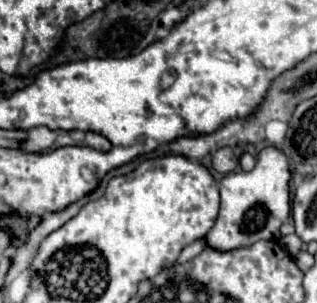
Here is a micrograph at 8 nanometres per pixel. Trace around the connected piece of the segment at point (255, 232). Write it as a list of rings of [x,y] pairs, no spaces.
[[[268,146],[260,152],[254,170],[250,172],[230,172],[220,180],[220,212],[212,230],[204,236],[206,246],[228,252],[236,248],[246,248],[258,240],[278,240],[280,226],[290,218],[290,182],[288,158],[280,150]]]

